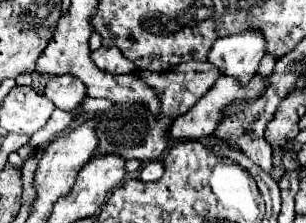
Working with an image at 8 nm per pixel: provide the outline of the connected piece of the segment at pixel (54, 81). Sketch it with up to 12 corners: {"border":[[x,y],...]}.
{"border":[[58,75],[44,93],[58,109],[74,111],[86,97],[78,77]]}

